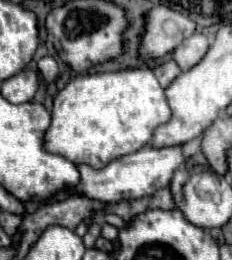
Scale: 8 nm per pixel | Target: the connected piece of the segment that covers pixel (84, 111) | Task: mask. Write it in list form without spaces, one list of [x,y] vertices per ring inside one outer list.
[[[132,68],[122,72],[96,72],[70,80],[56,96],[52,104],[52,124],[44,134],[44,150],[60,154],[74,164],[88,164],[102,168],[108,162],[132,154],[150,142],[152,132],[170,120],[170,108],[164,96],[164,88],[158,84],[154,72],[146,68]]]

